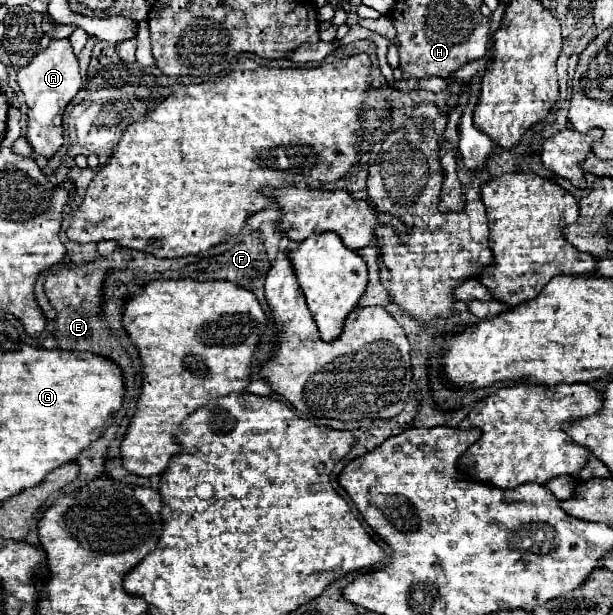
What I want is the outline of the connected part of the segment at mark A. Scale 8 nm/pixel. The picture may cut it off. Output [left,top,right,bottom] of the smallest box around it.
[18,40,80,158]

